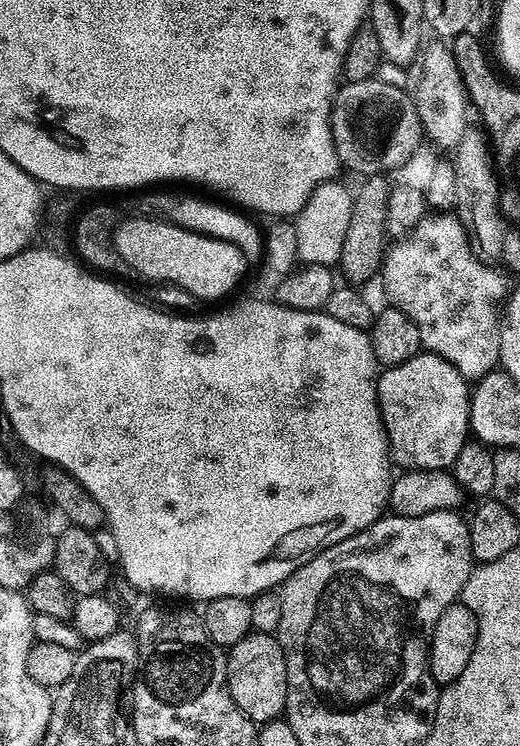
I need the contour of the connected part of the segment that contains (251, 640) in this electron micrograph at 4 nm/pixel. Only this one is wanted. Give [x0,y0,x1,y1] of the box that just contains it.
[226,630,288,726]

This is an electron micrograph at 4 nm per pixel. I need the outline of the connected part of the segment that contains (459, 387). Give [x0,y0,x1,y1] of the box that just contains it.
[376,350,470,470]

